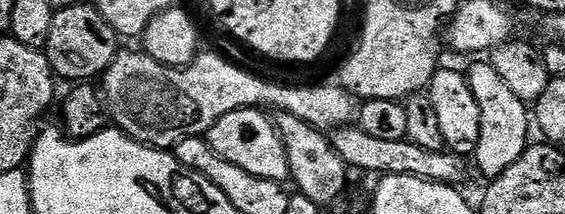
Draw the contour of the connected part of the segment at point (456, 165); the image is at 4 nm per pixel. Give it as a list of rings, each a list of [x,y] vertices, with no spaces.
[[[345,125],[335,128],[330,135],[334,149],[342,157],[342,161],[347,163],[349,168],[360,171],[369,171],[375,177],[383,177],[386,175],[413,175],[419,179],[428,179],[432,183],[446,183],[449,185],[461,185],[468,179],[468,167],[470,171],[470,163],[463,155],[455,155],[447,149],[443,151],[427,151],[418,145],[408,142],[407,139],[402,141],[381,141],[378,137],[370,137],[370,133],[366,133],[358,125]]]

